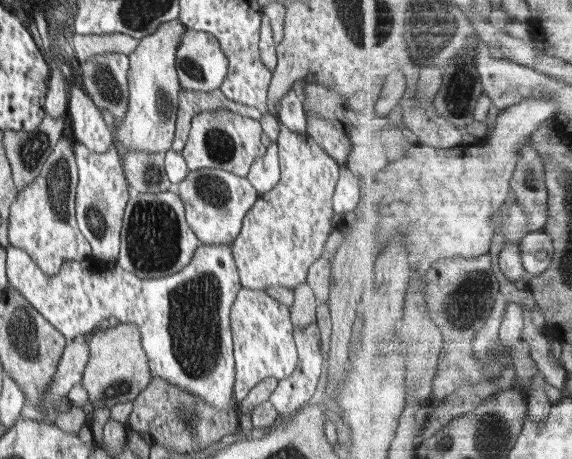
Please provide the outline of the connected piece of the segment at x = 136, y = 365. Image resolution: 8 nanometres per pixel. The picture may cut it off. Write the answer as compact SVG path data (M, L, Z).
M122 322L116 327L96 330L87 337L90 358L88 358L81 382L88 392L90 404L98 410L104 406L110 409L118 402L133 401L152 380L148 357L142 348L137 326Z

